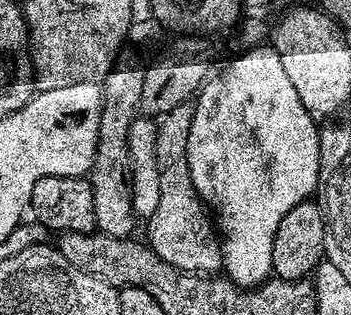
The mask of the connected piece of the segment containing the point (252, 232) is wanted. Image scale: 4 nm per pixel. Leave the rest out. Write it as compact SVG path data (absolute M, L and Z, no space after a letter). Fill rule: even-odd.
M257 47L241 52L241 57L236 57L220 74L209 76L208 80L200 86L198 96L194 101L192 110L192 122L190 123L190 139L186 143L186 155L190 163L190 179L198 191L201 201L210 210L215 224L218 226L218 236L224 250L223 272L228 272L227 280L241 290L259 287L269 280L272 273L272 248L274 247L274 235L278 231L278 223L286 219L286 215L294 207L305 204L312 192L317 192L320 185L320 129L317 122L308 114L302 99L298 99L298 91L294 91L294 83L282 67L282 59L271 47Z

